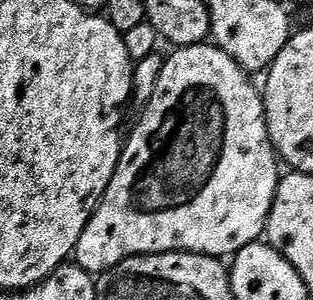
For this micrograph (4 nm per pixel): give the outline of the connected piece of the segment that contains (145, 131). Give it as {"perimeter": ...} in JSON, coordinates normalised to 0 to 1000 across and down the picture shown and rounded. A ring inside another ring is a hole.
{"perimeter":[[[658,137],[633,140],[623,153],[575,153],[550,163],[530,183],[514,240],[502,253],[502,280],[466,317],[457,370],[419,433],[419,450],[403,450],[387,487],[380,543],[361,573],[361,600],[348,600],[348,627],[335,653],[316,670],[316,690],[281,723],[272,747],[272,773],[259,773],[259,800],[240,807],[236,870],[262,900],[275,900],[294,920],[339,917],[364,900],[374,880],[387,880],[406,860],[441,860],[460,847],[530,847],[540,833],[594,833],[629,847],[681,847],[690,853],[748,853],[770,827],[783,827],[799,807],[824,807],[843,790],[853,763],[853,713],[879,663],[879,643],[891,623],[898,563],[895,530],[866,473],[853,437],[853,367],[840,357],[840,317],[831,290],[815,290],[799,273],[792,237],[764,220],[722,180],[706,157],[665,147]]]}

